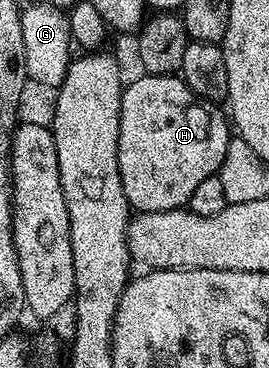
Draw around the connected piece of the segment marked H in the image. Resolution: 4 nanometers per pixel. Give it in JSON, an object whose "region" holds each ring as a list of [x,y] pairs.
{"region":[[[141,74],[138,80],[133,80],[124,85],[121,94],[121,113],[119,114],[119,178],[123,182],[123,194],[127,198],[130,209],[137,212],[162,212],[163,210],[175,210],[186,207],[191,198],[191,193],[206,178],[218,175],[221,170],[221,163],[227,154],[227,146],[231,139],[231,124],[227,119],[220,103],[205,100],[201,96],[196,96],[190,88],[185,85],[185,81],[180,75],[153,76]]]}

